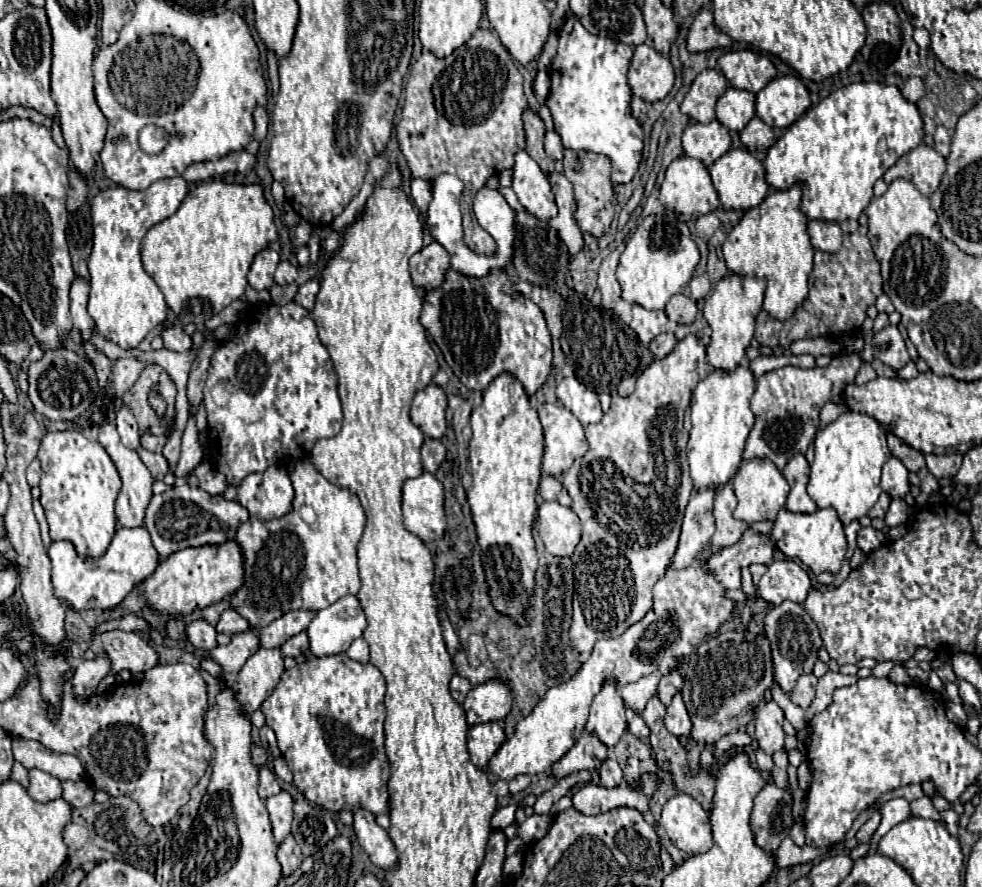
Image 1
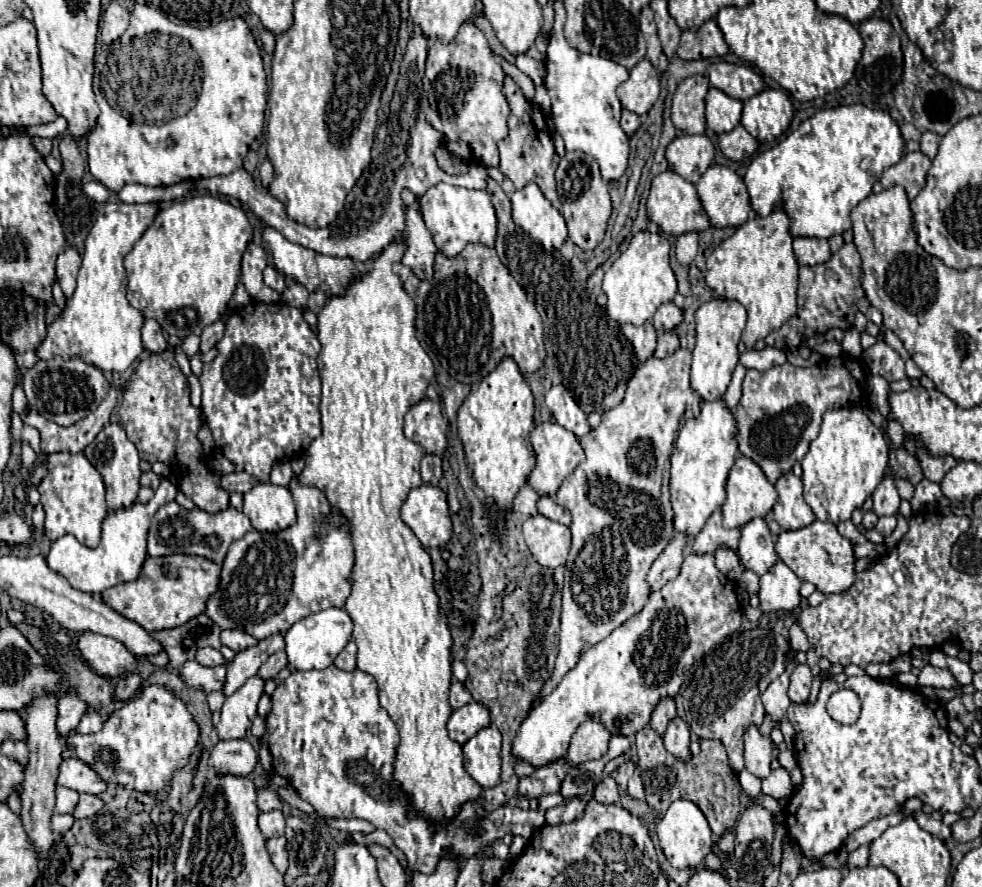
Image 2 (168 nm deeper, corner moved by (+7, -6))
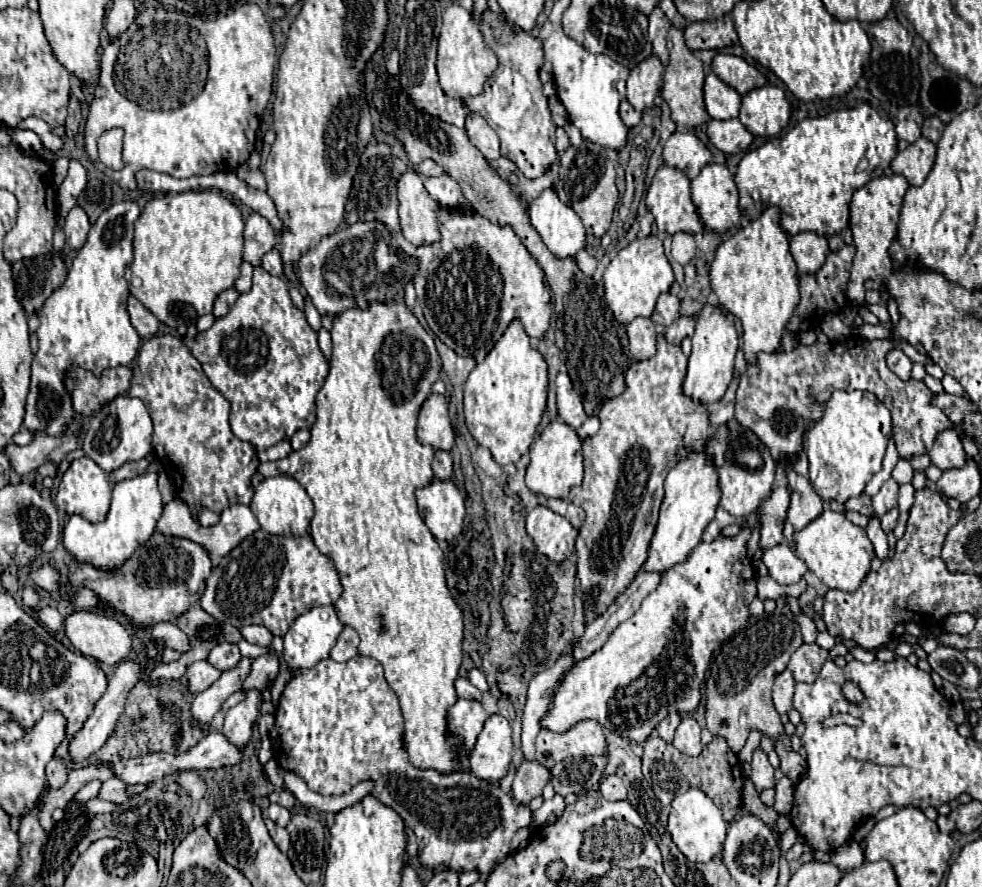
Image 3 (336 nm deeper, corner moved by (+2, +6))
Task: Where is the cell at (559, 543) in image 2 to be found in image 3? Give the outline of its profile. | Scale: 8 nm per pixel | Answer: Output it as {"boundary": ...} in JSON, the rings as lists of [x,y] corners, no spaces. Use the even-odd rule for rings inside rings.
{"boundary":[[[537,505],[527,515],[527,533],[537,549],[551,561],[565,561],[575,551],[577,529],[549,507]]]}

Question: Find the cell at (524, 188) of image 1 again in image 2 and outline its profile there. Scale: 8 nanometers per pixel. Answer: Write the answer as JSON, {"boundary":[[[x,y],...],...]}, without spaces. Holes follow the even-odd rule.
{"boundary":[[[534,183],[512,193],[512,217],[514,223],[546,251],[560,249],[568,239],[564,217]]]}

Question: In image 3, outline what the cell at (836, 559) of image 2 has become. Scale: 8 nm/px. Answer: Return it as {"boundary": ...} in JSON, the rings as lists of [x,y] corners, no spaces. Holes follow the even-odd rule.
{"boundary":[[[825,505],[823,513],[811,521],[805,529],[793,533],[795,541],[795,553],[809,571],[813,571],[829,589],[839,589],[839,591],[855,591],[863,577],[867,575],[871,567],[871,559],[875,555],[873,545],[869,543],[869,537],[865,535],[865,529],[853,525],[843,513],[835,513]]]}

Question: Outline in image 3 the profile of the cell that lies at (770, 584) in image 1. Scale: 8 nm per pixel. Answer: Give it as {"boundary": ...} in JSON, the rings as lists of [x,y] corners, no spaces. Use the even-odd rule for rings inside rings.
{"boundary":[[[779,543],[777,547],[765,551],[763,563],[767,565],[769,575],[779,585],[797,583],[807,573],[807,565],[793,553],[793,549],[787,543]]]}

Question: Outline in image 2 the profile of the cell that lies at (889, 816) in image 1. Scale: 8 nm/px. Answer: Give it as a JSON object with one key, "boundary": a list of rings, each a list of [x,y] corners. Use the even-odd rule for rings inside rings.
{"boundary":[[[862,845],[858,847],[856,851],[848,853],[848,867],[854,869],[854,867],[866,867],[868,865],[868,847]]]}

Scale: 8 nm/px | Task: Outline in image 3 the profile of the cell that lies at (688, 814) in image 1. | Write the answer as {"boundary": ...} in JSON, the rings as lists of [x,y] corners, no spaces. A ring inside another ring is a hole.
{"boundary":[[[689,789],[681,795],[677,795],[671,801],[671,813],[669,813],[669,825],[667,831],[671,833],[673,843],[679,847],[679,851],[695,863],[707,863],[715,855],[721,853],[727,823],[721,817],[719,807],[701,791],[701,789]]]}

